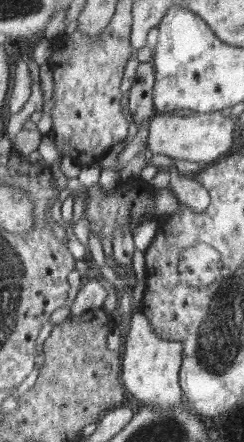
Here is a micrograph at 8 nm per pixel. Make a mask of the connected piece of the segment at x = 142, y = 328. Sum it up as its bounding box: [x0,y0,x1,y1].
[123,310,185,407]

